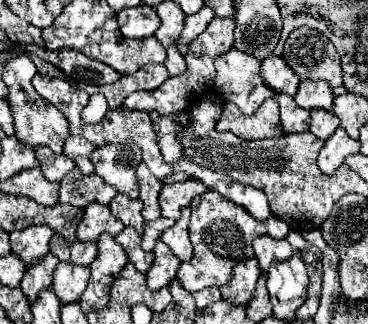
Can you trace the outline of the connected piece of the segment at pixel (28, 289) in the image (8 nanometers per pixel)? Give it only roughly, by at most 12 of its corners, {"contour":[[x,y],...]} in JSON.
{"contour":[[48,253],[42,263],[26,269],[20,289],[30,303],[52,285],[58,259]]}

